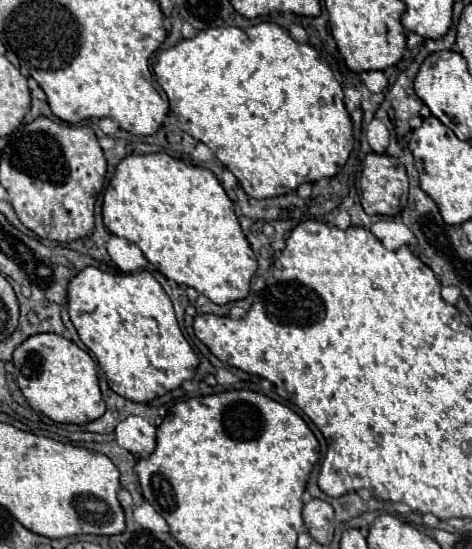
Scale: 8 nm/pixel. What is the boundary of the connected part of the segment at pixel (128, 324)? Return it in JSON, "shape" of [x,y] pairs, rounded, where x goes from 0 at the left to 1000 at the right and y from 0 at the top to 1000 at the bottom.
{"shape":[[[180,486],[150,508],[142,530],[146,530],[146,577],[172,621],[206,650],[210,668],[227,683],[231,705],[248,719],[290,734],[314,734],[328,723],[341,723],[383,705],[388,694],[413,683],[422,654],[379,599],[358,537],[345,530],[345,523],[316,494],[227,497],[206,486]]]}

